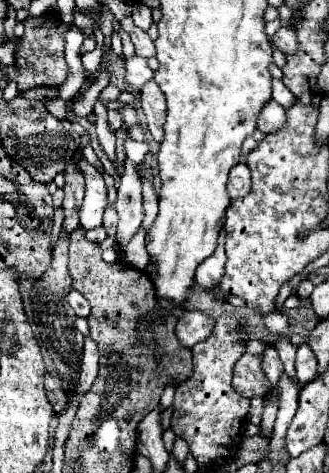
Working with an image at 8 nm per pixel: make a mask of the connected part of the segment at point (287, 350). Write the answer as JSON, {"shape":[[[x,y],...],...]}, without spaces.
{"shape":[[[286,338],[274,342],[274,346],[276,346],[276,350],[278,350],[278,354],[280,354],[282,362],[284,362],[286,374],[298,386],[298,378],[296,378],[296,346],[290,340],[286,340]]]}

